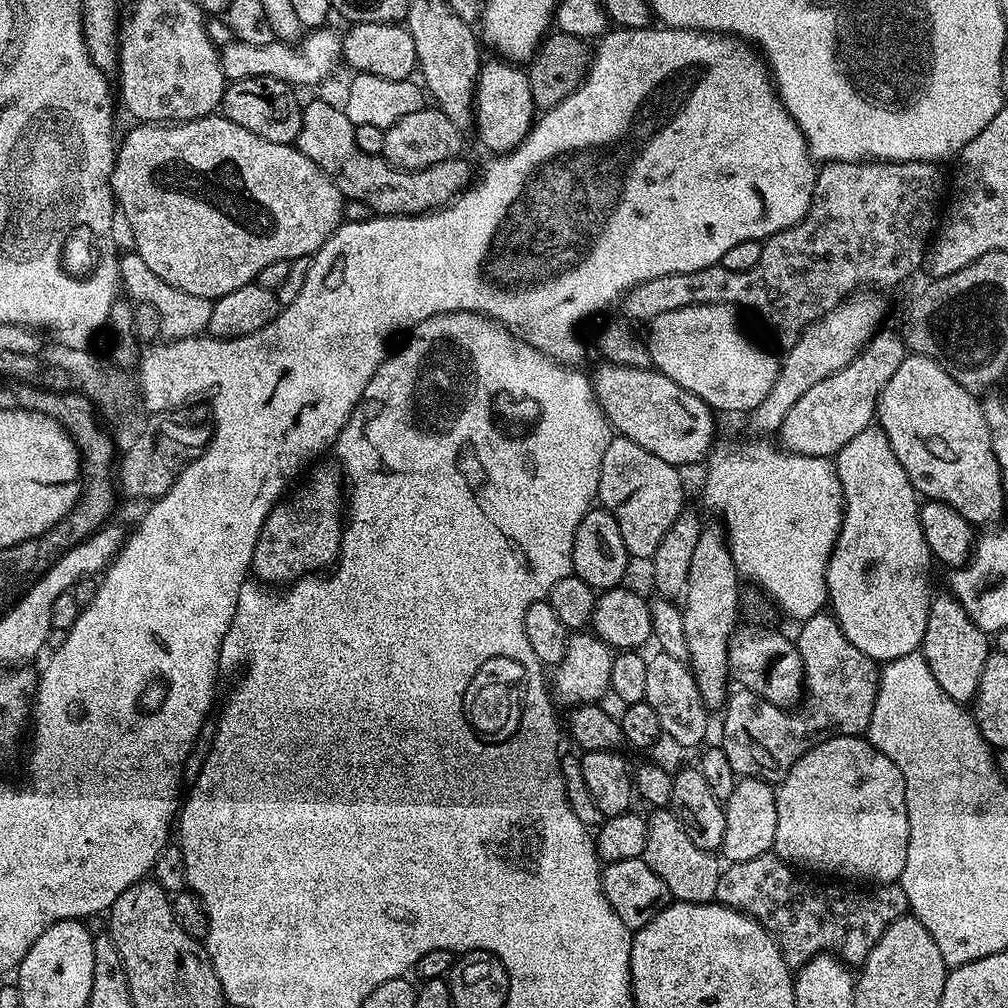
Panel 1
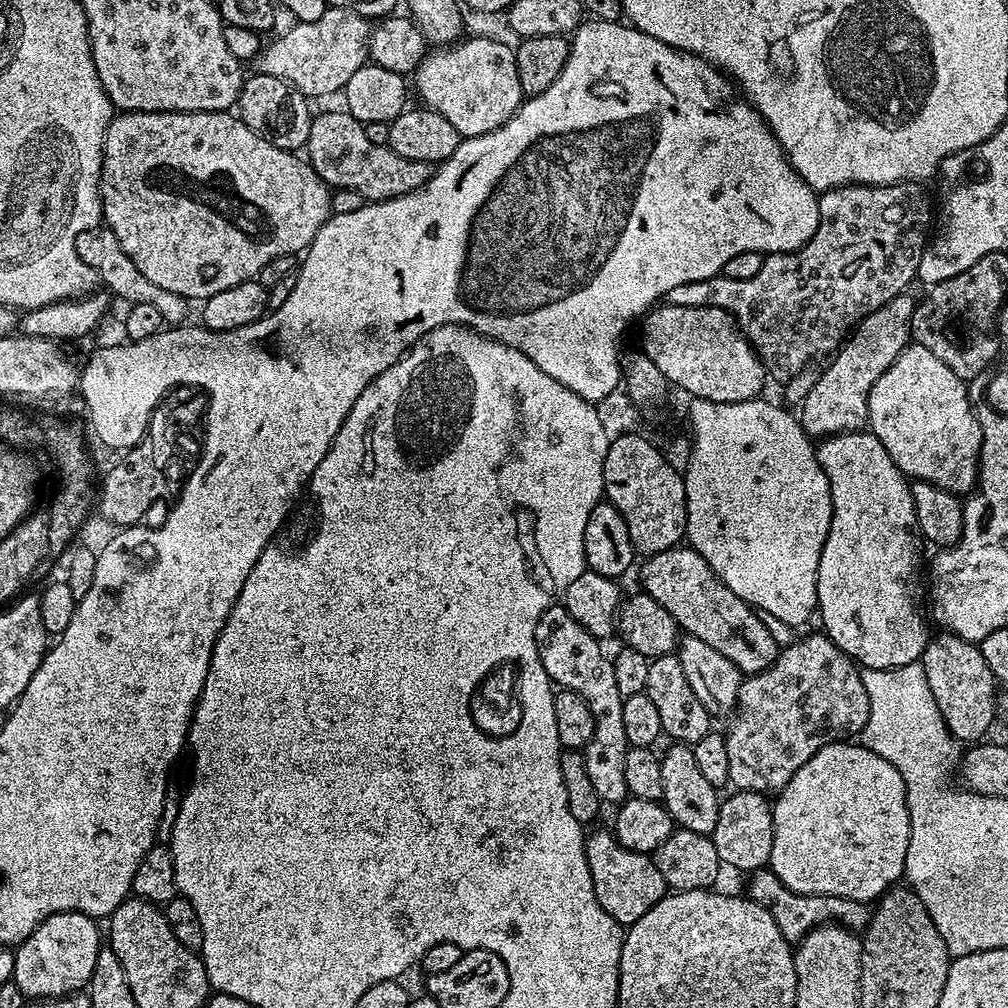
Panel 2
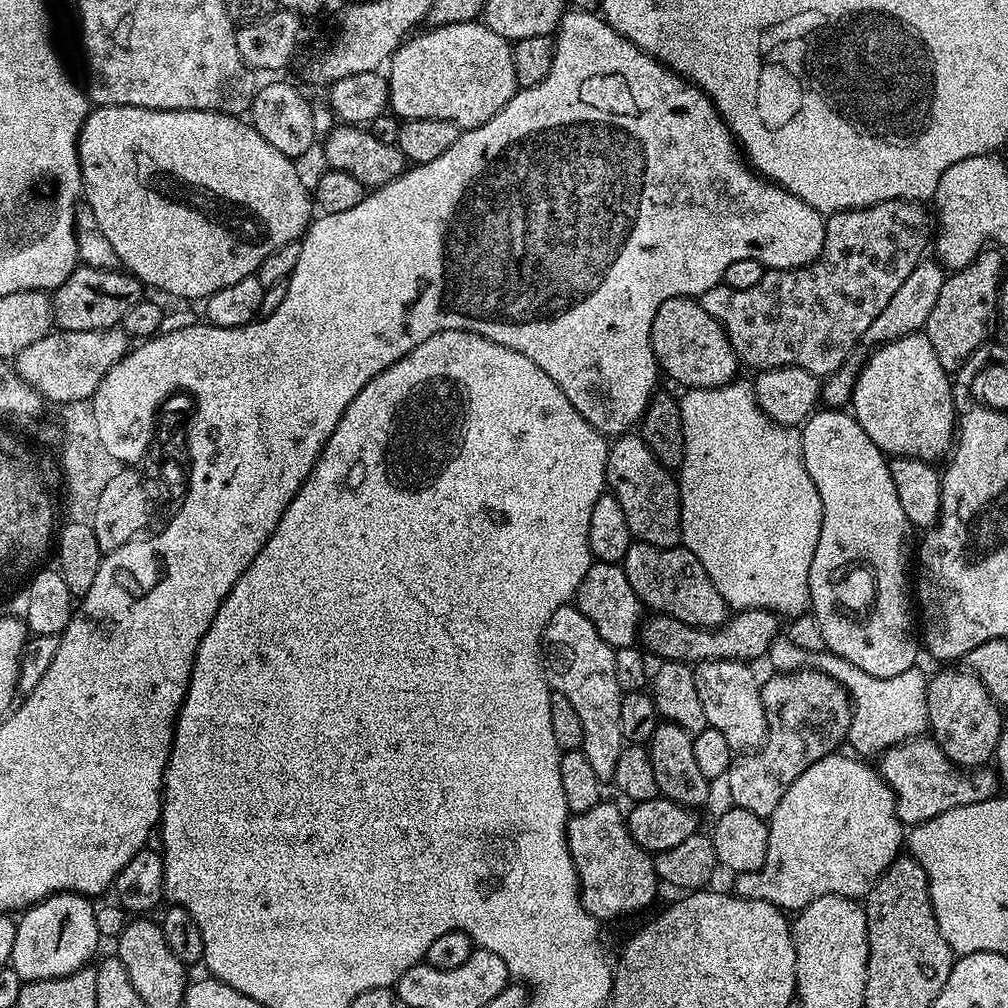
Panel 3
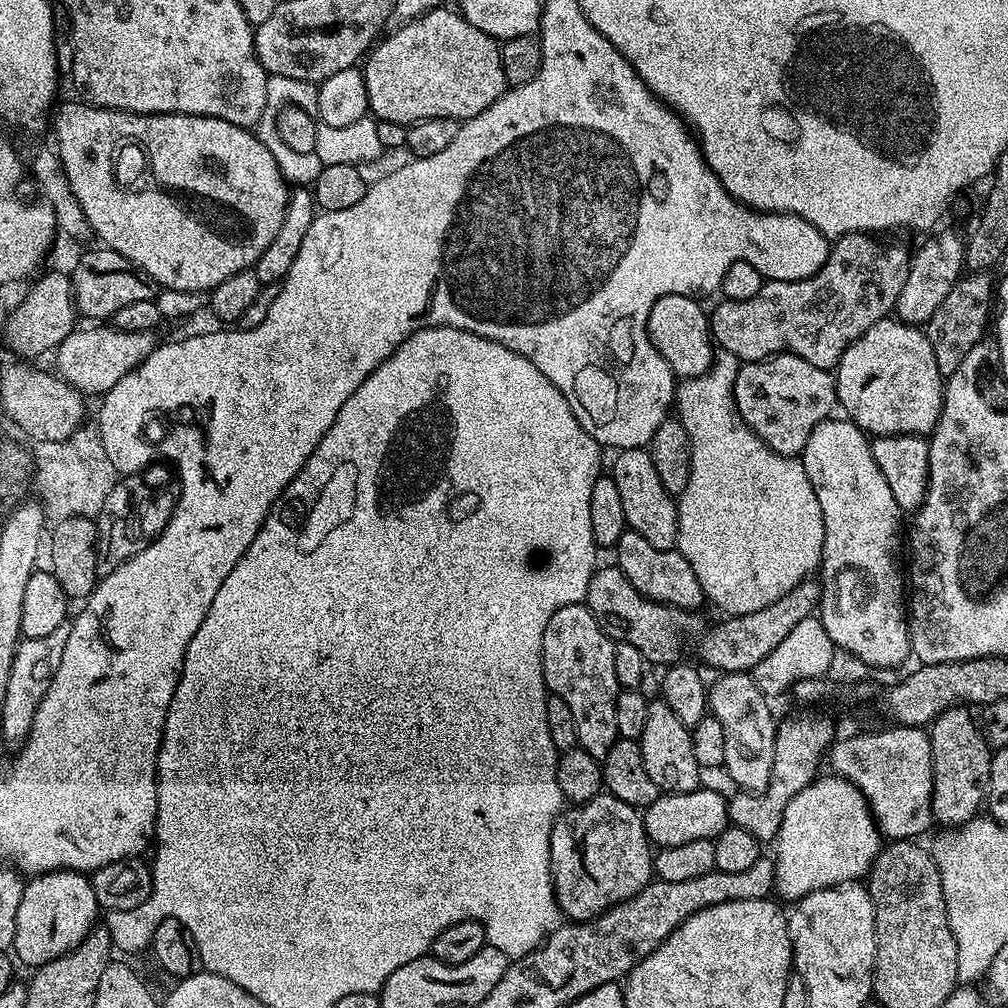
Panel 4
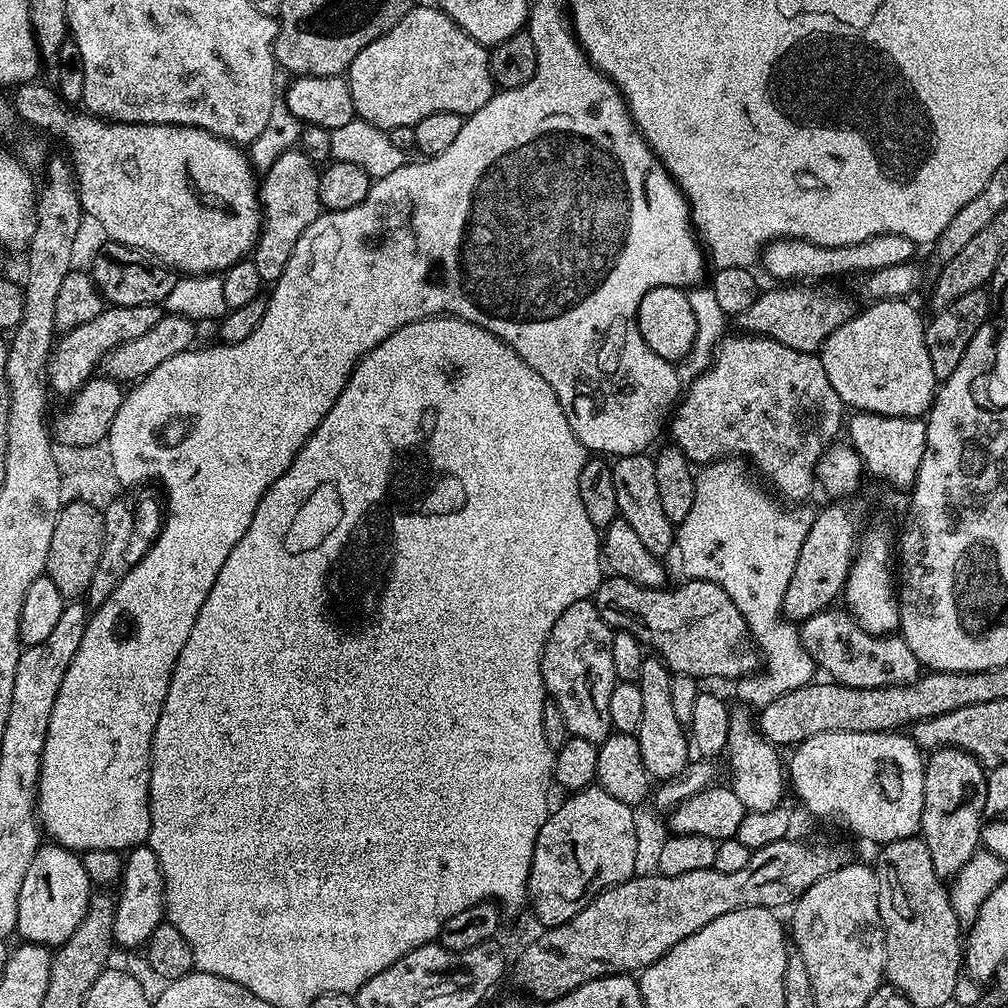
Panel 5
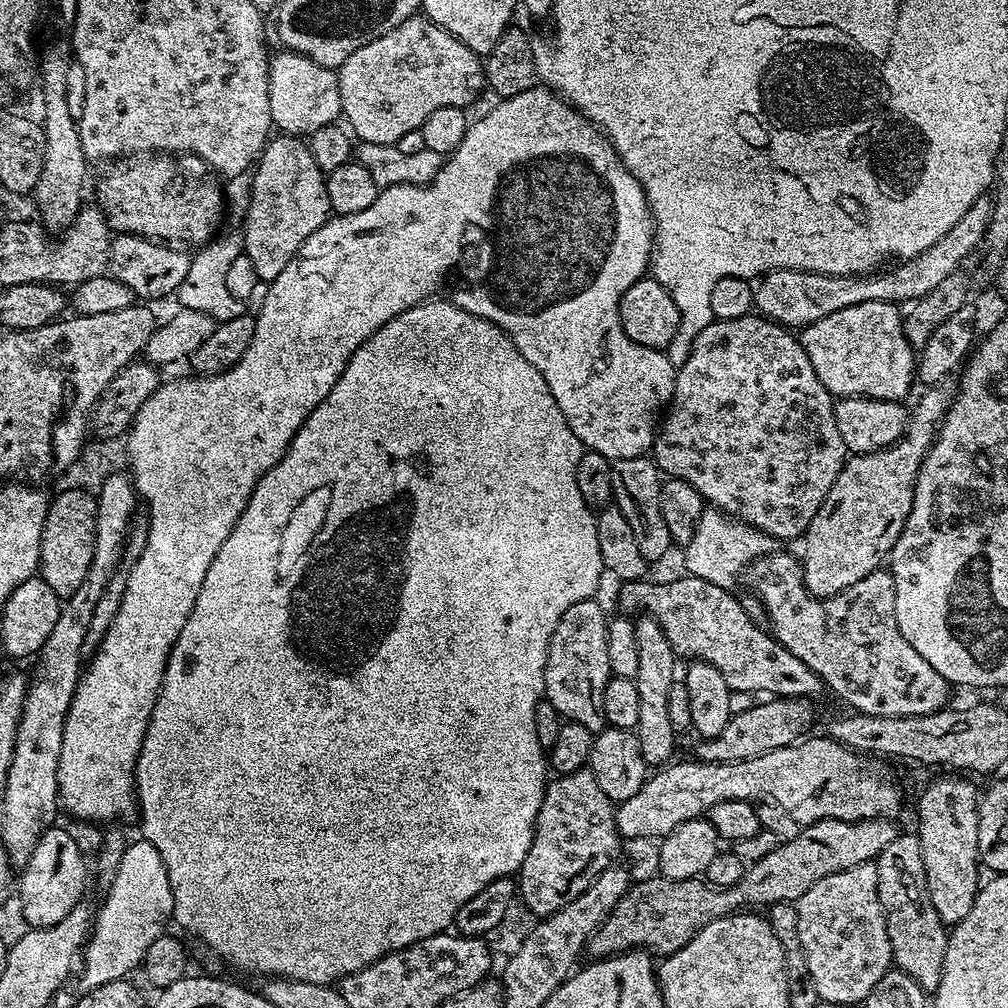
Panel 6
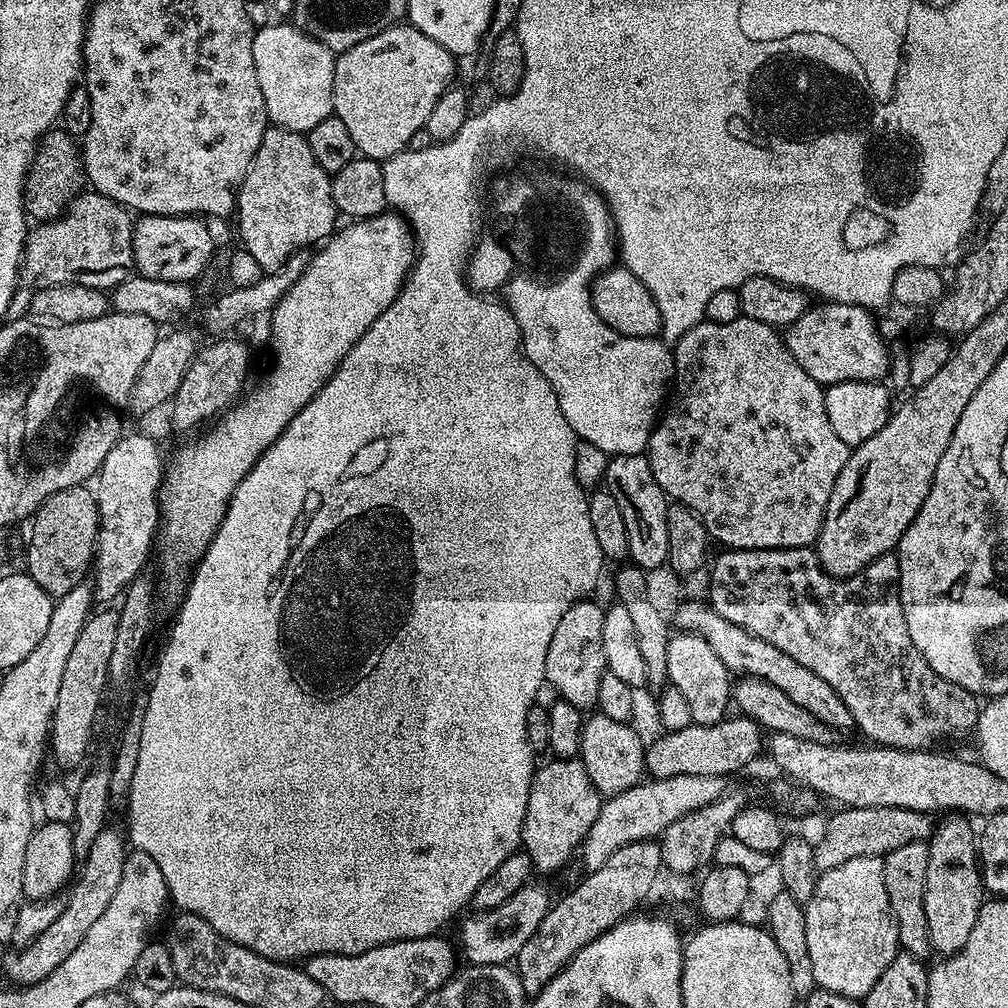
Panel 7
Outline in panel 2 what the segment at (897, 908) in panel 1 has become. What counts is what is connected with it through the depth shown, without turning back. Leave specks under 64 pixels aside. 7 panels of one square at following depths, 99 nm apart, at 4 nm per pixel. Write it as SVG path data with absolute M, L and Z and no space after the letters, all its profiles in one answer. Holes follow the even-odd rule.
M768 866L757 868L747 880L747 899L758 902L763 908L770 910L770 918L774 918L774 922L778 922L778 930L782 930L782 938L790 942L803 940L813 928L822 924L834 923L849 930L863 930L868 927L870 908L863 900L837 896L803 896L784 885Z

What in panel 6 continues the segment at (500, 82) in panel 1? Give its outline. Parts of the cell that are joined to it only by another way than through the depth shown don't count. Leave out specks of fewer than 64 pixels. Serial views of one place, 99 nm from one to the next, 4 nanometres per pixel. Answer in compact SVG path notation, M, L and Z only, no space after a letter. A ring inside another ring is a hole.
M423 14L406 18L382 38L354 50L338 75L342 116L351 135L375 144L396 144L402 134L420 128L442 106L467 109L486 88L481 57Z

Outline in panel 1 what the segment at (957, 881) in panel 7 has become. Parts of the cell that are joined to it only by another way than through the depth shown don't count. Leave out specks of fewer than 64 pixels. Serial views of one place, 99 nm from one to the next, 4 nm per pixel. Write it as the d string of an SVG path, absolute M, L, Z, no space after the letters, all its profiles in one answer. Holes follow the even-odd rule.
M933 595L928 605L922 655L934 673L938 686L942 686L954 702L964 706L976 699L983 667L990 655L990 636L972 621L955 596Z

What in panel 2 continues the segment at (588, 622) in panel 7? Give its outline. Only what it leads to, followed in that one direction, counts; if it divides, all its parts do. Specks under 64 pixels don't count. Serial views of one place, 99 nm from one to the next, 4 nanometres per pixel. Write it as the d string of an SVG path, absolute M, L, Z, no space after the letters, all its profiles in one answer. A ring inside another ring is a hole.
M563 603L551 604L538 618L536 627L536 645L542 658L542 666L546 670L553 685L563 691L578 694L586 706L590 706L592 715L592 737L583 748L586 774L590 777L594 791L605 804L619 806L629 799L626 790L626 754L629 750L626 729L622 723L622 706L624 697L620 695L614 679L614 666L609 653L604 653L601 641L591 636L564 609Z

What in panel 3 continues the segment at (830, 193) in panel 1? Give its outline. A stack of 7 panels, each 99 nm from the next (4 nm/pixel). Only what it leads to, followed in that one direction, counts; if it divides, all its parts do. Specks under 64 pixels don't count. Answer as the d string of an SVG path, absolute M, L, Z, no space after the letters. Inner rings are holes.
M887 200L869 208L851 208L845 212L833 212L827 217L824 225L824 245L820 251L820 257L816 261L807 264L804 268L773 268L765 270L762 279L756 285L750 286L750 290L734 290L721 282L716 287L702 293L698 297L698 303L700 303L702 310L706 314L710 314L710 318L714 318L724 327L724 332L728 335L728 340L732 344L732 349L736 351L737 357L743 363L745 360L750 367L756 368L755 370L801 368L815 376L827 378L849 360L853 355L852 351L856 348L856 343L859 345L863 341L866 330L870 330L870 322L874 322L874 318L878 318L878 314L882 314L886 302L890 302L890 298L894 298L898 286L902 286L902 282L906 282L910 270L914 270L914 266L918 266L921 260L925 259L927 252L924 251L927 248L929 251L930 248L930 212L929 209L927 212L924 208L927 207L923 203L911 200Z

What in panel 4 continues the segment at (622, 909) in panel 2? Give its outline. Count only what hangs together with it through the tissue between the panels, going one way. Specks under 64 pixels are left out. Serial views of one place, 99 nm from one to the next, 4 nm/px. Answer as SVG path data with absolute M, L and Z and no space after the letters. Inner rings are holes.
M601 794L590 798L590 802L568 806L557 816L550 834L550 868L552 890L556 894L556 904L569 921L593 920L601 916L607 908L621 904L623 900L634 898L654 879L654 848L644 832L644 817L641 809Z

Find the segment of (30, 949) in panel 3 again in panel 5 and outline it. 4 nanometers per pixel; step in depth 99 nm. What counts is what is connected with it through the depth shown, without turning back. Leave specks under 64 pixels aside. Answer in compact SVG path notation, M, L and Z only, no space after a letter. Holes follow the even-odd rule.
M45 843L34 854L34 862L30 862L18 894L16 932L21 936L19 939L45 946L64 944L70 934L78 930L78 922L82 922L86 914L93 891L94 885L83 869L81 857L60 844Z

